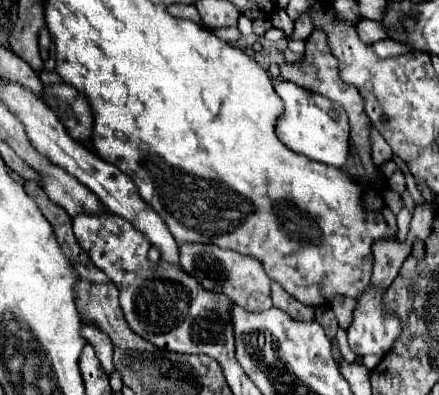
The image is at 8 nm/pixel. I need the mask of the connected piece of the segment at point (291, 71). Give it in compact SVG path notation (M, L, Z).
M315 29L309 35L303 61L280 65L280 76L283 79L287 79L287 81L297 83L299 87L305 87L305 89L309 89L313 93L321 93L323 97L339 103L347 111L347 117L349 117L349 123L351 123L351 141L355 143L355 149L359 153L359 157L361 157L365 173L369 173L369 181L373 181L375 177L381 177L379 169L375 167L375 163L371 159L371 137L369 137L371 121L367 119L367 113L363 111L363 97L359 97L359 89L357 87L351 87L349 83L343 83L343 79L339 77L339 61L335 59L335 55L331 55L331 49L329 49L329 43L327 43L327 33L323 29Z

